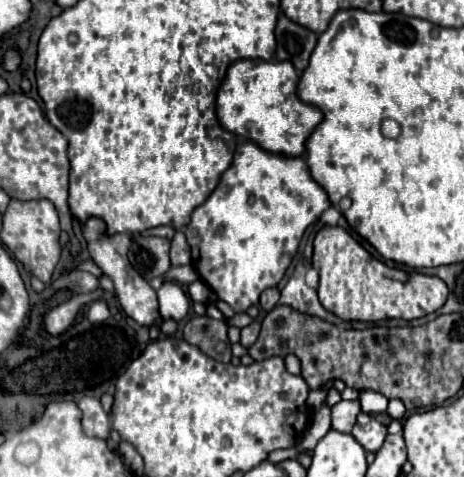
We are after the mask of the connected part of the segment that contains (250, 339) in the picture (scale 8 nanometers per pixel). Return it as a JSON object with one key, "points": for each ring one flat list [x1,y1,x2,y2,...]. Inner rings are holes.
{"points":[[251,322,249,326,241,328,241,340,239,342,243,348,249,348,257,340,257,336,259,336,259,322]]}

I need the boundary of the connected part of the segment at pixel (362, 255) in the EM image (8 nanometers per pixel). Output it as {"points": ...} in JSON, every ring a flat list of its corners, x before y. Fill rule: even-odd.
{"points":[[325,226,313,242,313,266,319,272,319,300,341,320,377,322,387,318,415,320,439,310,447,300,447,286,437,276,405,272,375,260,341,226]]}

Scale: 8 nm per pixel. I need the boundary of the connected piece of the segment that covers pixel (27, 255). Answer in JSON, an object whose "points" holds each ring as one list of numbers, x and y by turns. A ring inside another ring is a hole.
{"points":[[11,200,3,214,3,230,1,240,9,248,9,252,25,266,29,274,35,274,41,282,49,282,53,270,59,262,61,246,59,246,59,216,55,206,49,200]]}

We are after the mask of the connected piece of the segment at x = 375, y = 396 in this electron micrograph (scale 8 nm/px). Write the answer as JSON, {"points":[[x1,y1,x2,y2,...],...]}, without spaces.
{"points":[[361,390,357,400,361,404,361,412,365,414,381,414,387,410,387,398,375,390]]}

